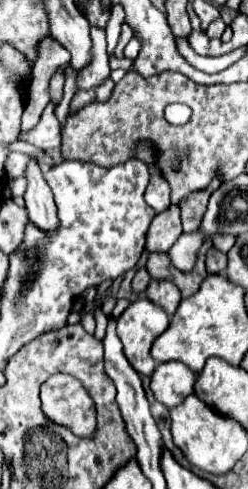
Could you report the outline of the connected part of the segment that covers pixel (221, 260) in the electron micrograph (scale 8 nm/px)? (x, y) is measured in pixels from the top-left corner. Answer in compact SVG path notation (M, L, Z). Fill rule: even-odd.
M211 249L207 253L207 273L223 273L225 267L227 267L227 255L217 249Z

